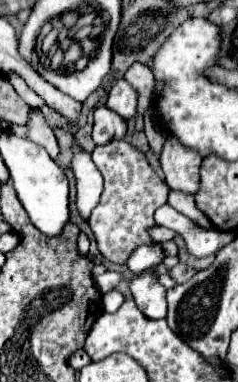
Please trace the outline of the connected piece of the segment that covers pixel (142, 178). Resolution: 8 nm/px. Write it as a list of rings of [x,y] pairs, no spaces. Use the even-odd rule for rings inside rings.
[[[112,141],[96,147],[92,159],[104,177],[104,191],[100,203],[92,209],[88,223],[100,253],[112,263],[126,263],[136,247],[152,243],[148,229],[154,225],[154,211],[168,201],[170,189],[148,165],[146,157],[126,141]]]

